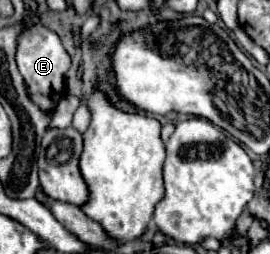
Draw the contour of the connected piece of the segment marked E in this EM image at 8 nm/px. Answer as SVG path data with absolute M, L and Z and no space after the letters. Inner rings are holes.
M40 22L24 28L16 42L16 64L18 64L22 78L28 84L28 94L30 94L32 102L36 106L40 106L42 110L54 110L60 96L64 96L64 92L66 92L64 74L70 68L70 56L62 46L60 36Z

